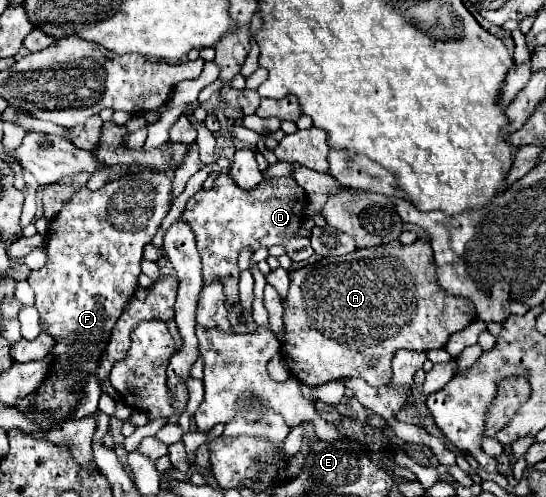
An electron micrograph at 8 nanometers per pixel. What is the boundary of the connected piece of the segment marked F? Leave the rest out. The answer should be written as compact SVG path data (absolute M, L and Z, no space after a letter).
M147 166L139 174L123 176L119 180L111 180L97 192L89 188L79 188L65 204L63 210L49 222L45 252L47 264L29 274L29 284L35 292L35 308L39 310L43 332L53 336L55 346L47 354L49 372L41 382L39 390L33 398L33 412L21 412L27 420L35 422L41 432L49 432L55 426L71 420L79 400L83 398L83 386L89 376L95 376L95 370L101 362L101 356L109 344L109 336L113 326L117 324L125 304L133 296L133 288L137 288L137 276L141 274L141 258L143 246L149 244L161 228L169 208L171 208L171 184L175 178L175 166Z

